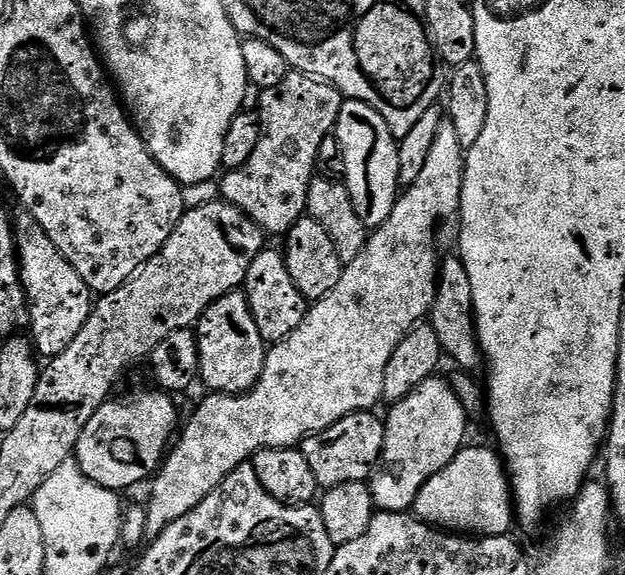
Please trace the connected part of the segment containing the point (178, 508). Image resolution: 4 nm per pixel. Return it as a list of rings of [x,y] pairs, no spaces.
[[[450,125],[443,126],[437,133],[437,141],[433,141],[433,149],[429,152],[429,158],[425,161],[425,166],[421,168],[417,181],[410,183],[404,190],[407,192],[392,207],[390,204],[389,214],[384,218],[382,225],[374,228],[368,234],[365,249],[361,249],[361,253],[357,253],[357,257],[352,263],[344,266],[341,273],[341,281],[337,281],[337,285],[333,285],[333,289],[325,298],[316,299],[308,306],[307,316],[303,324],[297,329],[293,329],[293,333],[289,333],[289,337],[285,337],[280,343],[274,344],[268,350],[263,372],[259,380],[256,381],[255,386],[241,395],[211,393],[206,396],[208,399],[196,409],[195,416],[188,421],[187,428],[183,431],[183,436],[181,436],[182,431],[178,436],[178,439],[180,438],[179,444],[177,444],[177,439],[174,446],[168,450],[159,470],[155,472],[150,480],[151,500],[145,503],[148,536],[154,537],[159,535],[170,523],[185,517],[185,513],[189,513],[197,505],[201,505],[201,501],[205,501],[205,497],[209,497],[209,493],[213,493],[213,489],[217,489],[221,485],[221,481],[225,481],[225,477],[229,477],[234,473],[242,463],[254,460],[258,451],[264,451],[266,447],[295,447],[302,444],[308,435],[313,435],[317,431],[324,431],[329,425],[341,421],[341,417],[352,415],[354,411],[372,410],[376,406],[374,403],[378,404],[382,400],[385,365],[389,365],[389,357],[393,357],[393,349],[397,349],[397,345],[401,345],[404,337],[430,316],[431,306],[435,300],[437,276],[441,262],[440,256],[435,256],[435,230],[439,227],[439,219],[454,220],[458,216],[466,164],[465,149],[461,145],[460,139],[457,138],[457,129],[453,129]]]

